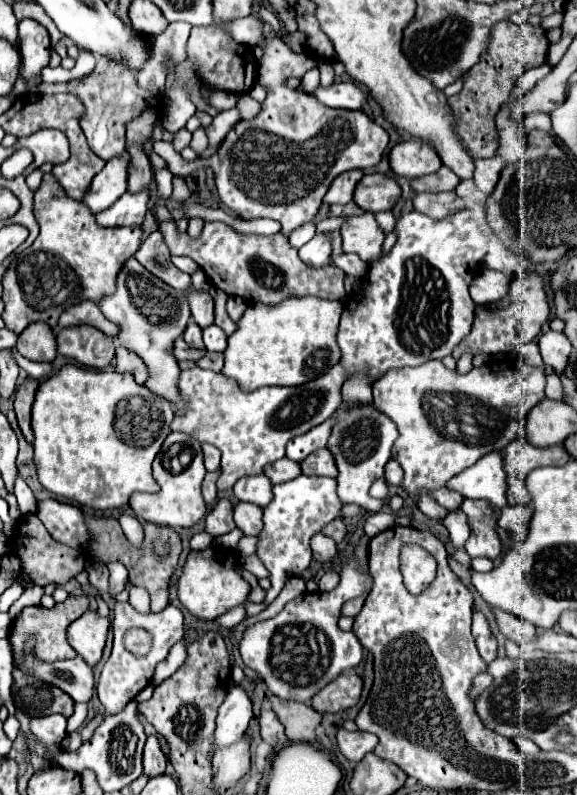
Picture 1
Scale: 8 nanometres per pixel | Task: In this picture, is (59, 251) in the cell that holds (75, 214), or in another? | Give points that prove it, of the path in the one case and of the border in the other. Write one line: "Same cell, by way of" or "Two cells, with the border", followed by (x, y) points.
Same cell, by way of (54, 230)

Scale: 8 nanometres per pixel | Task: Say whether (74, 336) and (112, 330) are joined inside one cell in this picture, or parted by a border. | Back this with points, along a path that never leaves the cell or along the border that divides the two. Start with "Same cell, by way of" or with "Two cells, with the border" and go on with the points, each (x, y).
Two cells, with the border (56, 330), (86, 324), (116, 339)

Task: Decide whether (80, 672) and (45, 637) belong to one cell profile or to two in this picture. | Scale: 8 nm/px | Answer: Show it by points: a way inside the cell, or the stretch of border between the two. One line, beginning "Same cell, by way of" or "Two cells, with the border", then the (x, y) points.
Two cells, with the border (20, 659), (21, 650), (23, 650), (28, 637), (33, 638), (35, 641), (35, 656), (42, 661), (54, 662), (74, 659), (77, 656)

